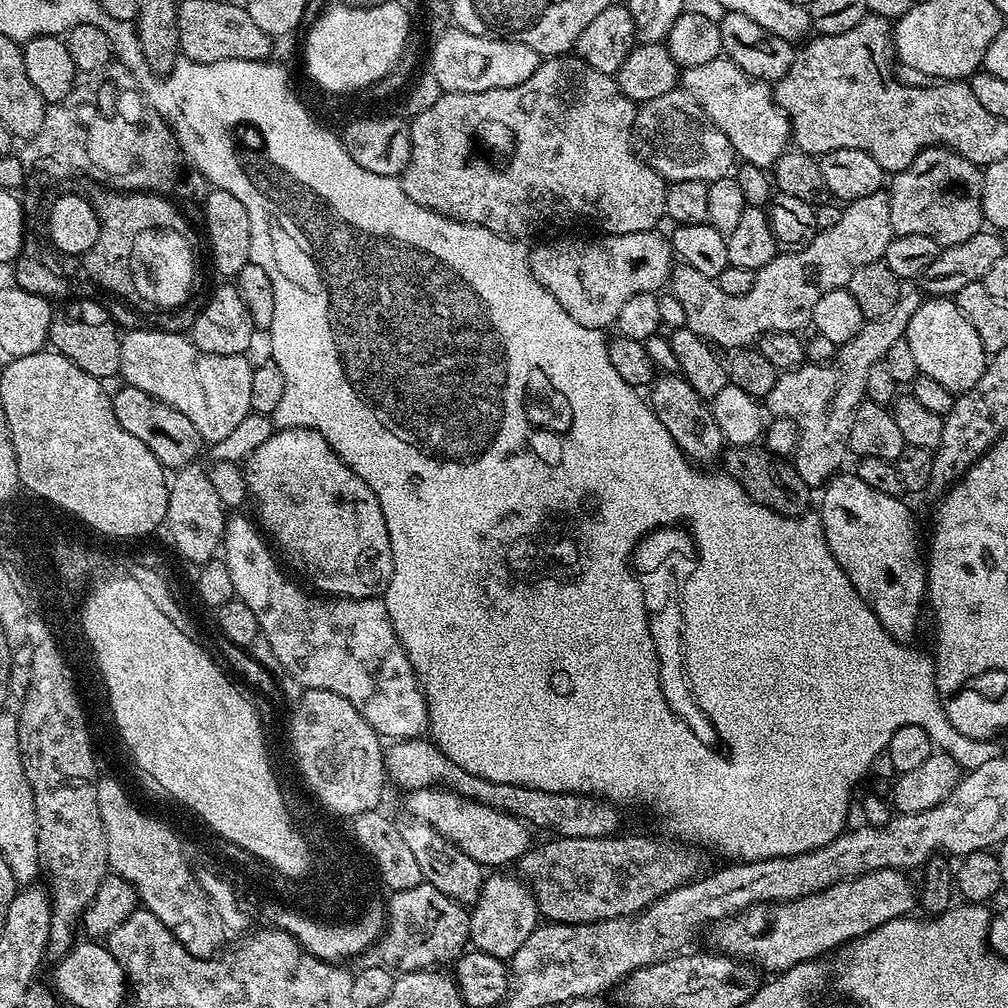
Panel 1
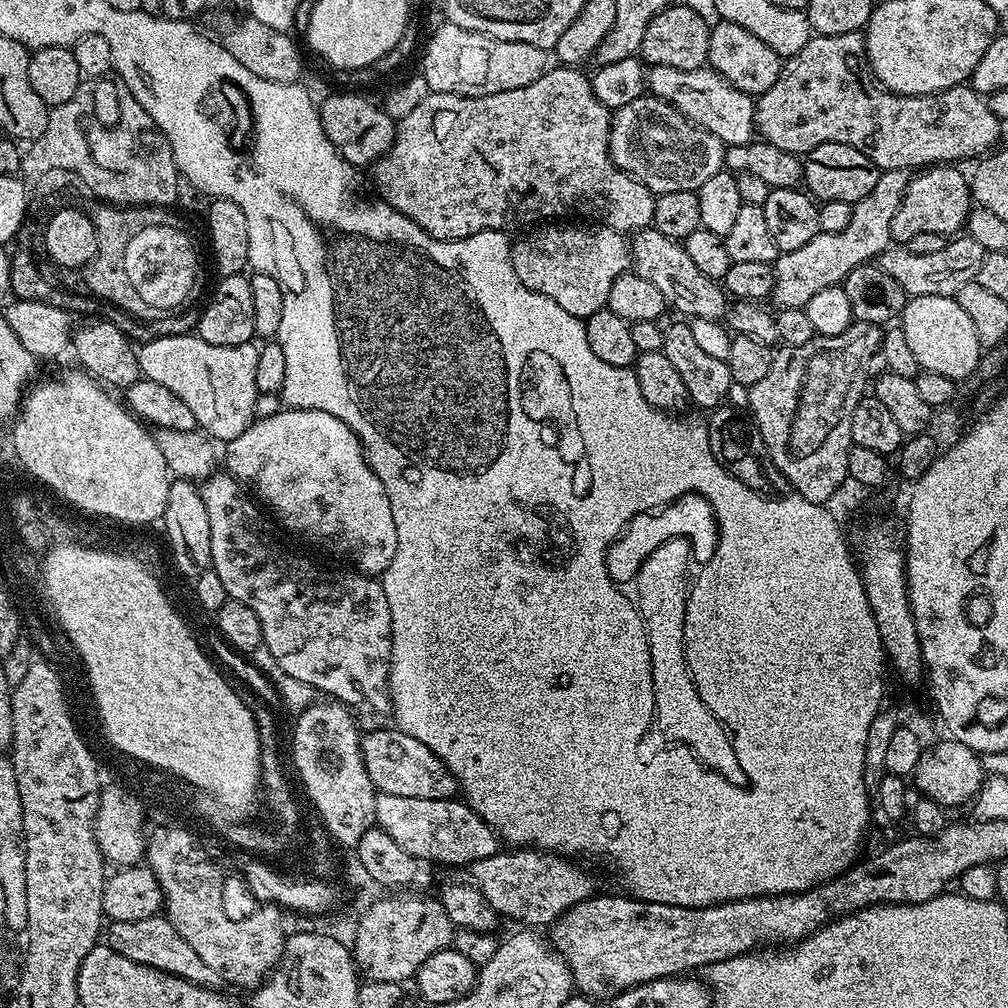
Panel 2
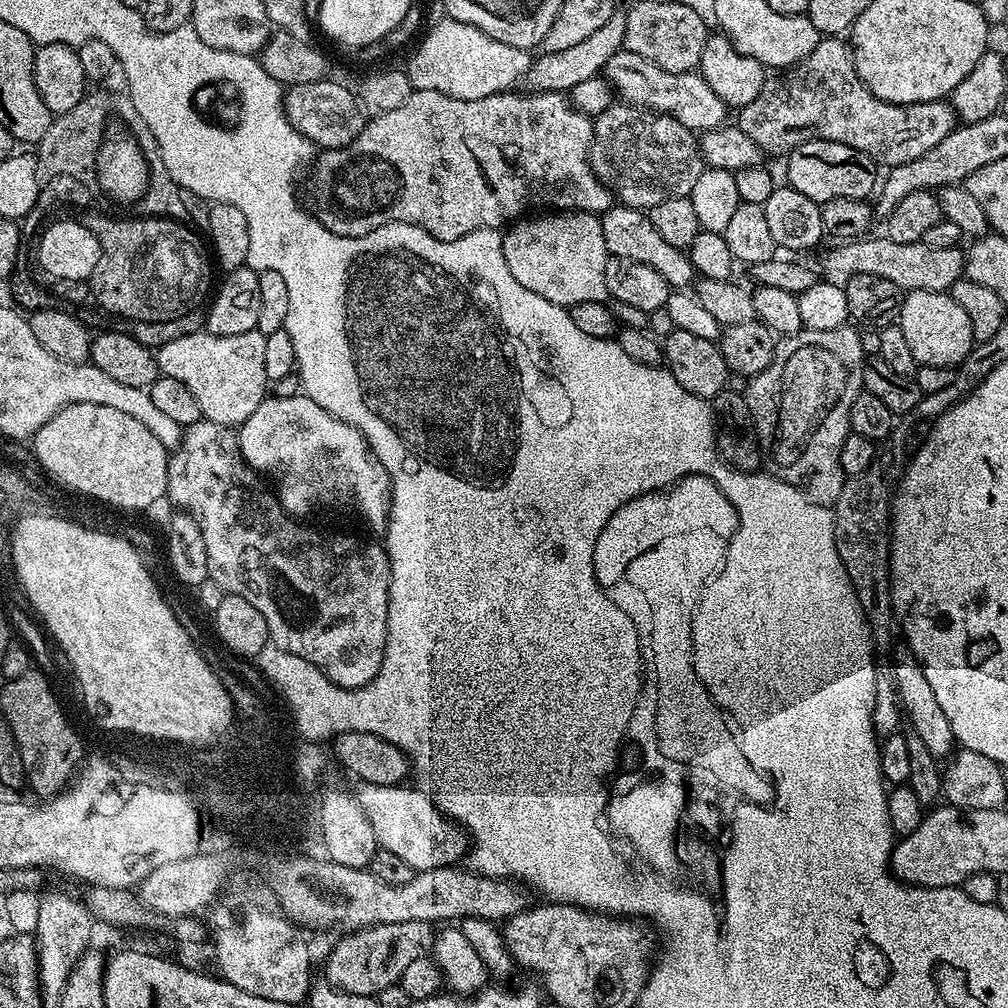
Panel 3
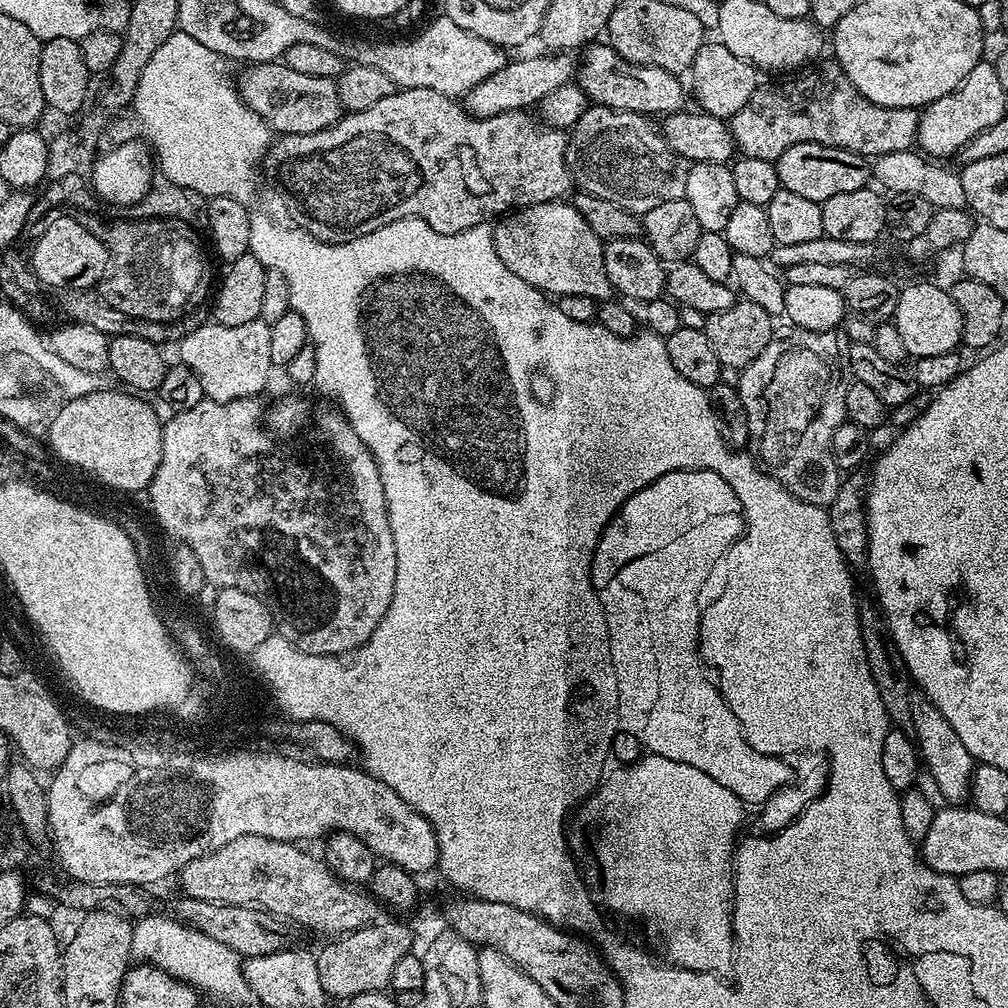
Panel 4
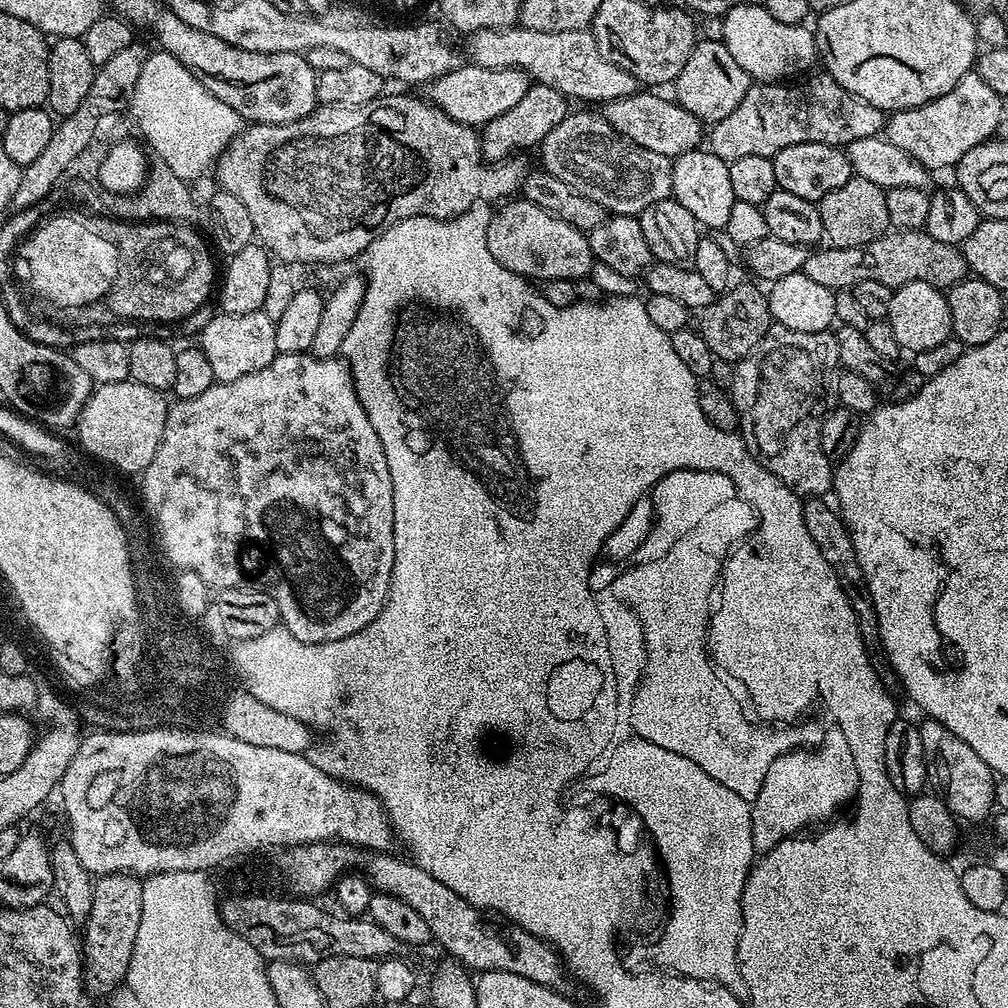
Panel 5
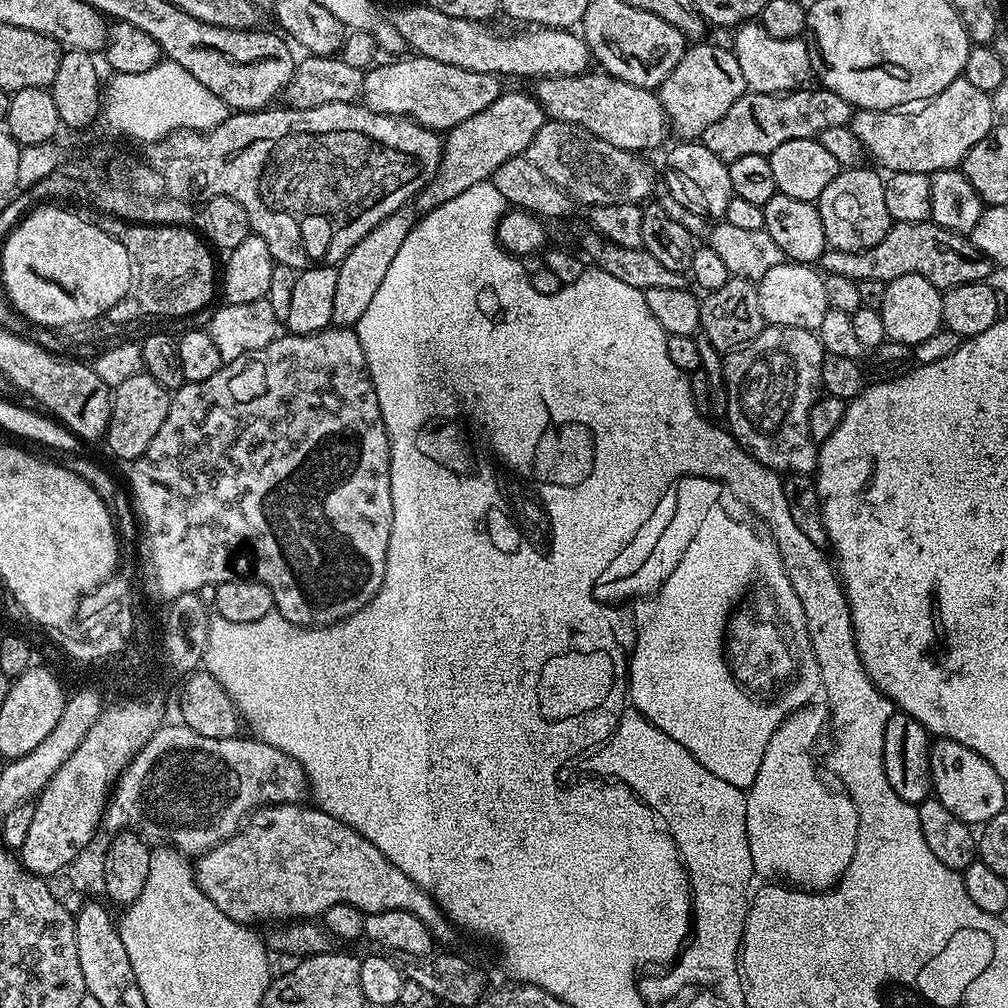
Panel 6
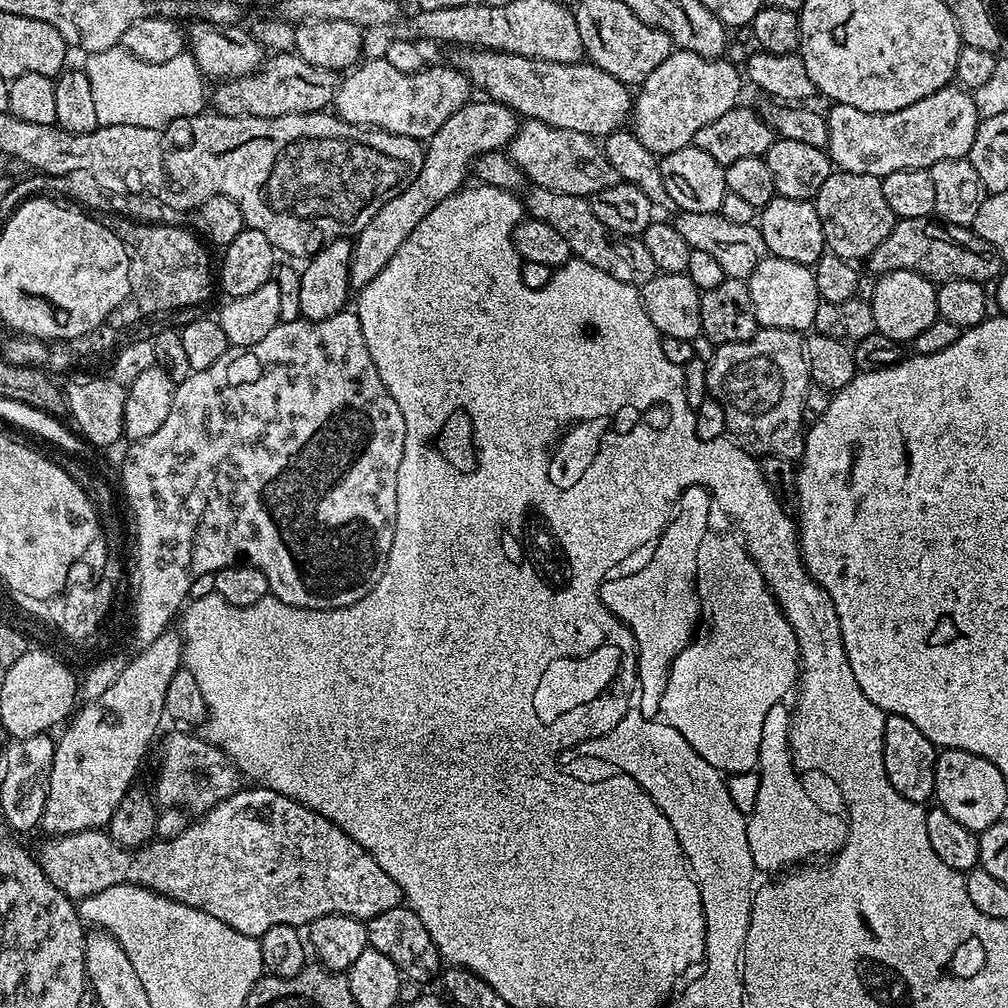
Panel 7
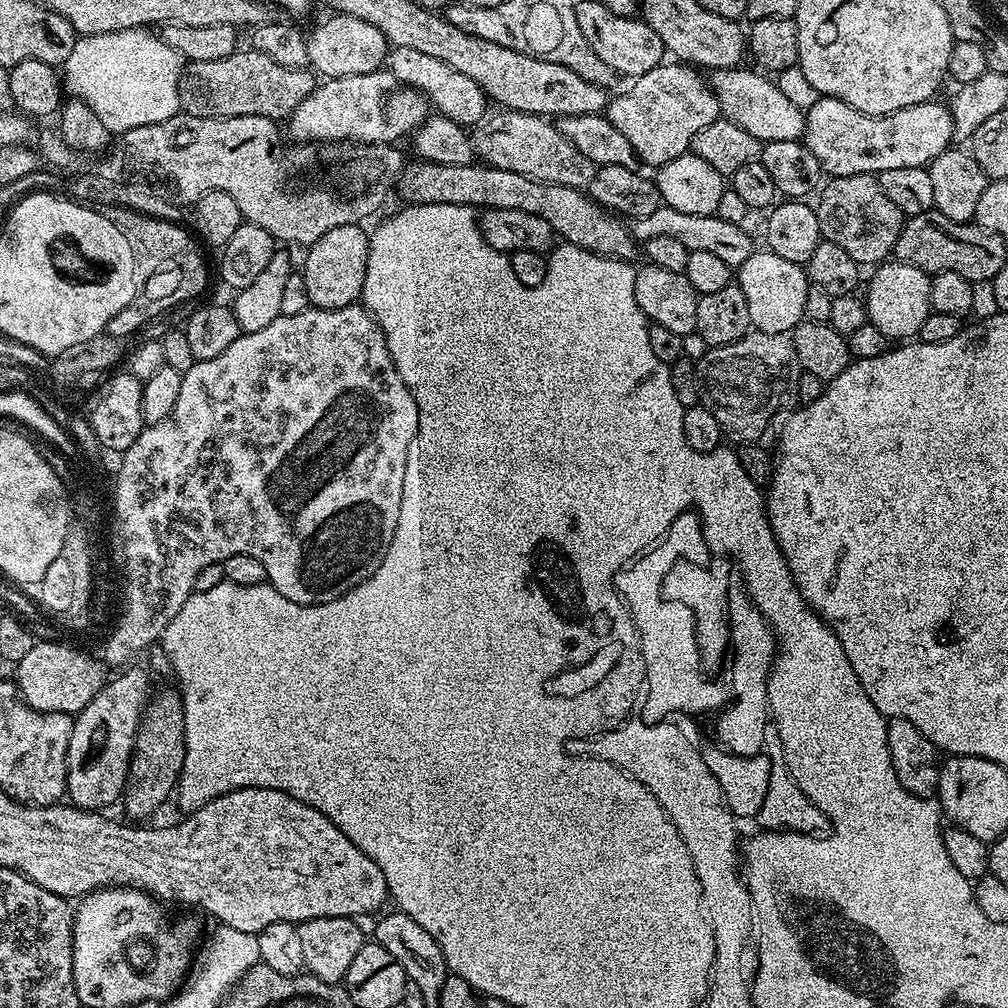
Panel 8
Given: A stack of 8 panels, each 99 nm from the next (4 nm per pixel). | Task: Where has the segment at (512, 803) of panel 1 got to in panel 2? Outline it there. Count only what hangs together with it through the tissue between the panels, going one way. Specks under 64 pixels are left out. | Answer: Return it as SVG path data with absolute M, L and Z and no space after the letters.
M394 726L369 729L360 741L367 773L377 791L402 798L453 799L459 793L459 784L448 768L428 746Z

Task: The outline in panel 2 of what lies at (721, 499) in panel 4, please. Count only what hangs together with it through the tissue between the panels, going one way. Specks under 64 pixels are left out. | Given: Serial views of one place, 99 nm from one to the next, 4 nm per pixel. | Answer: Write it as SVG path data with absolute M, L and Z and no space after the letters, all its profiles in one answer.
M689 494L680 496L672 501L671 504L663 505L659 510L649 510L635 516L629 524L624 527L624 531L616 541L607 548L608 557L606 558L606 571L610 574L613 585L620 580L628 578L634 570L636 564L662 540L674 536L674 534L684 534L690 532L690 536L700 538L698 540L703 546L694 546L694 552L690 552L690 563L694 566L702 566L706 562L710 562L710 558L716 549L716 538L718 529L716 526L716 515L710 506L710 502L704 496Z

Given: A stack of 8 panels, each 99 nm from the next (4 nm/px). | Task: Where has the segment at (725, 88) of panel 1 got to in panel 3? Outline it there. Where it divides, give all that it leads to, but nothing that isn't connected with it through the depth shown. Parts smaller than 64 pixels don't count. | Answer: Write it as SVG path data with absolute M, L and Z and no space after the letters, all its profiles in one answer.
M621 50L606 62L602 75L613 86L615 95L623 103L633 104L635 108L649 108L652 112L663 112L673 116L682 126L692 129L697 134L709 132L711 128L721 127L725 123L726 105L714 90L696 72L674 74L670 70L662 70L662 66L654 66L654 62L646 62L639 54Z

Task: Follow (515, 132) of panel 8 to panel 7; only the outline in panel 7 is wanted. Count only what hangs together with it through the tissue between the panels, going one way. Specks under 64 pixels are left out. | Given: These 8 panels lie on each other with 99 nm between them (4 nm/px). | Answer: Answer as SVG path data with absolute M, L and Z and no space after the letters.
M525 119L517 127L506 151L508 157L523 170L525 177L538 188L590 198L617 179L617 171L607 160L603 147L593 137L578 130L546 126L546 122Z

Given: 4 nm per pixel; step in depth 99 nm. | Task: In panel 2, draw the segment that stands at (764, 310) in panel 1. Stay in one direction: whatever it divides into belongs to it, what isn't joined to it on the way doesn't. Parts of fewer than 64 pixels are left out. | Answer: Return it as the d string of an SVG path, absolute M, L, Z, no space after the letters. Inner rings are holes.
M909 169L881 171L878 186L852 205L850 226L846 230L838 230L838 234L819 232L806 246L798 246L798 250L790 250L776 257L776 285L771 294L784 308L803 310L814 298L827 288L843 285L845 278L855 267L875 261L893 243L890 234L890 222L894 214L898 214L898 206L902 206L902 198L908 189ZM649 226L631 233L630 247L631 271L646 278L646 282L658 286L658 290L662 290L664 295L665 305L671 306L681 317L691 318L693 321L725 319L730 307L729 297L717 281L706 278L706 274L702 274L702 270L694 266L681 241L666 238L666 234Z

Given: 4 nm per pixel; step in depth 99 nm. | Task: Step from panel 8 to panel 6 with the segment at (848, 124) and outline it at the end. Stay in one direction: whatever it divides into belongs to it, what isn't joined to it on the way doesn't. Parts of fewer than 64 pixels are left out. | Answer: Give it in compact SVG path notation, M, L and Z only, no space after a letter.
M961 78L950 82L950 86L946 86L946 90L942 90L942 94L938 94L932 100L923 101L922 106L913 107L911 110L857 111L853 115L850 127L858 138L858 142L864 145L870 156L877 160L875 163L881 169L888 168L889 173L927 172L931 174L947 168L959 169L963 165L966 154L970 154L970 150L974 146L978 146L978 142L982 142L982 138L986 138L992 133L997 116L996 111L992 109L991 95L978 90L978 86L973 86L969 80Z

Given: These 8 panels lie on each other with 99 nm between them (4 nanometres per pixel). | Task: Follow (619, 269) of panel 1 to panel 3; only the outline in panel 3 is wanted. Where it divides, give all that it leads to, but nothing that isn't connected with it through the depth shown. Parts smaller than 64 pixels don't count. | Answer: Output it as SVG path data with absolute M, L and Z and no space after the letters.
M552 210L547 214L532 214L527 218L521 218L515 221L515 223L513 223L511 227L503 233L503 238L502 254L506 258L506 266L510 266L510 274L514 274L514 279L517 280L522 286L526 286L526 290L534 290L534 294L538 294L540 297L546 298L546 302L554 302L555 304L562 305L565 308L571 308L572 306L577 305L578 302L605 301L609 297L608 291L606 290L605 272L610 257L608 255L608 251L606 250L606 240L605 235L602 234L600 219L595 213Z

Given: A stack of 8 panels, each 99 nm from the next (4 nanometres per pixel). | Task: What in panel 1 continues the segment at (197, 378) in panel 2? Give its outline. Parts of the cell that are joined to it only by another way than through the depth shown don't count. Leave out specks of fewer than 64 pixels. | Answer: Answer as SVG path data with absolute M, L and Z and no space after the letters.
M128 330L123 333L120 341L119 375L124 376L123 383L127 387L146 390L146 394L166 402L166 406L170 406L182 414L186 414L186 418L190 418L190 422L194 422L194 427L198 429L198 434L205 442L215 442L230 434L234 426L237 426L238 422L242 422L248 413L252 412L250 378L254 364L248 359L247 355L206 354L194 347L187 335L179 332Z

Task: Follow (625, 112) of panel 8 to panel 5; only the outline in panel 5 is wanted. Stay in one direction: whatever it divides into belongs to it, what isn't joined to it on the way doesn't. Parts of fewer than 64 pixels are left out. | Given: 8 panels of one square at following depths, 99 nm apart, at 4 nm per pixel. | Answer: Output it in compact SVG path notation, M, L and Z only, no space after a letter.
M701 39L690 54L686 66L682 66L682 74L678 74L678 78L674 81L674 89L676 88L674 99L702 122L714 125L722 118L726 118L726 114L731 114L734 106L742 102L742 98L746 98L753 83L746 70L742 70L742 66L734 62L730 50L726 50L724 43L719 39Z

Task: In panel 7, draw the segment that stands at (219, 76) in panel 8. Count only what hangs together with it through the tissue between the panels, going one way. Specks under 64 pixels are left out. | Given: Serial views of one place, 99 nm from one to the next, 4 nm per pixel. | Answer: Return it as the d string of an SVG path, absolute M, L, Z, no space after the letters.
M292 52L272 54L265 59L256 71L249 76L237 76L224 78L219 81L216 89L211 89L210 104L217 113L222 116L257 116L258 118L274 118L282 114L298 114L299 112L322 112L325 111L336 99L338 76L331 68L314 66L306 62L300 56Z

